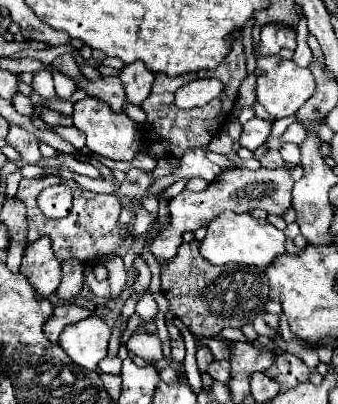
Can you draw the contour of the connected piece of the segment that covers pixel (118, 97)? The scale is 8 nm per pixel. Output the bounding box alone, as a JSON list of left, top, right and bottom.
[77,75,127,111]

